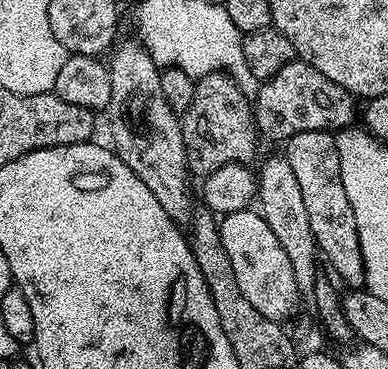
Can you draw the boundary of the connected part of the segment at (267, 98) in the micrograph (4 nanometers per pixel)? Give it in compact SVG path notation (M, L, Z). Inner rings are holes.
M294 59L261 84L254 98L252 113L256 117L256 132L261 138L269 137L272 141L284 143L302 131L349 128L355 117L357 120L358 101L350 91L346 91L346 87L338 87L338 83L326 79L322 71Z

